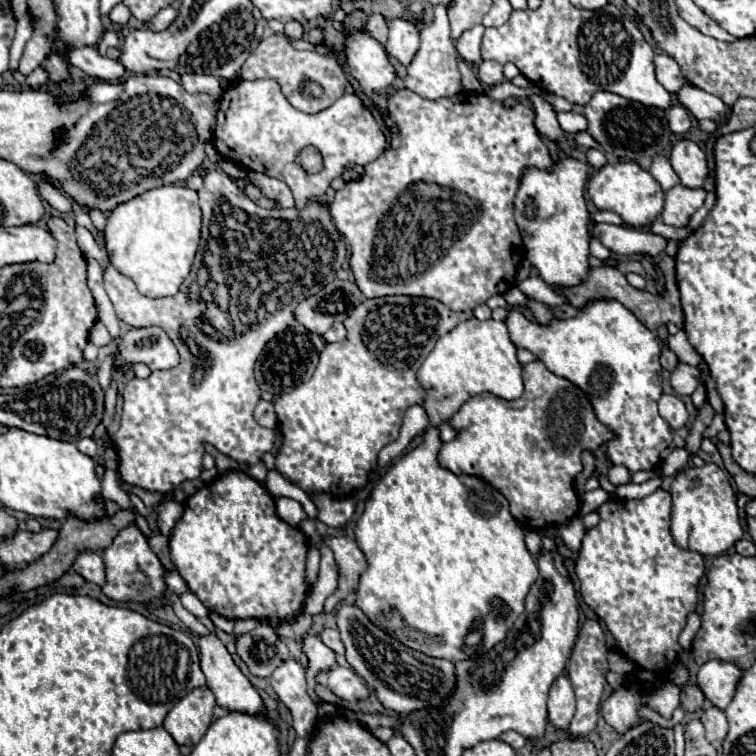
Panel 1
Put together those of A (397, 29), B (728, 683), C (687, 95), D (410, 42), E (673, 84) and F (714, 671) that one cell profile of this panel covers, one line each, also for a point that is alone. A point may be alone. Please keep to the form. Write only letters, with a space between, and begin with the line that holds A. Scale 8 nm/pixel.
A D
B F
C
E

